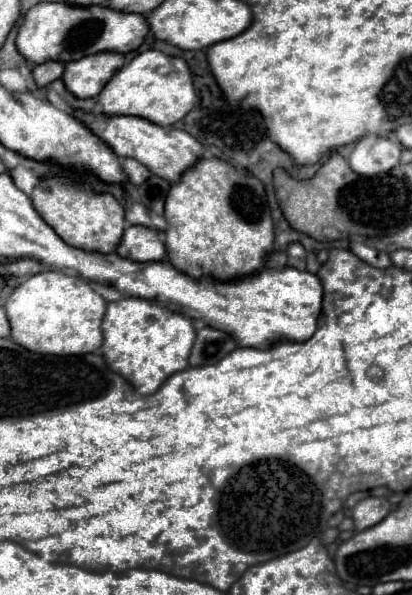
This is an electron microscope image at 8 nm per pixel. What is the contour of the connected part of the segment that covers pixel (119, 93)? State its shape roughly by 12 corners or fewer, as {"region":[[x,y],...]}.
{"region":[[139,53],[99,93],[103,115],[175,125],[197,97],[187,63]]}

